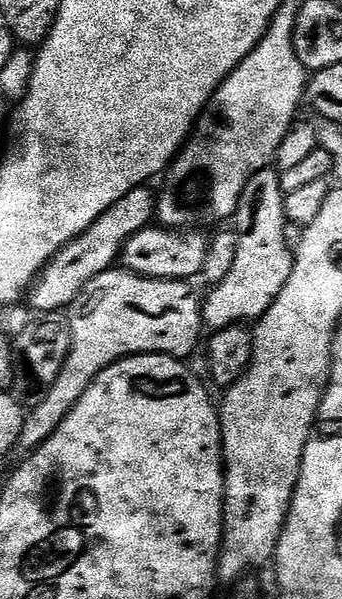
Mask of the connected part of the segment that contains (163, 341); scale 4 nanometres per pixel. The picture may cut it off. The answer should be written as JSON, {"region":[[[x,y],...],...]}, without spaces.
{"region":[[[126,269],[102,271],[82,291],[69,308],[69,326],[71,328],[71,352],[65,357],[65,365],[53,381],[53,385],[42,392],[39,404],[26,412],[23,421],[23,432],[19,443],[27,449],[34,448],[53,434],[61,425],[61,421],[71,412],[73,405],[89,389],[93,379],[96,379],[110,363],[129,355],[174,355],[187,357],[187,354],[199,343],[199,334],[205,331],[203,309],[200,296],[195,296],[190,282],[182,279],[147,279],[144,275],[135,275]]]}

